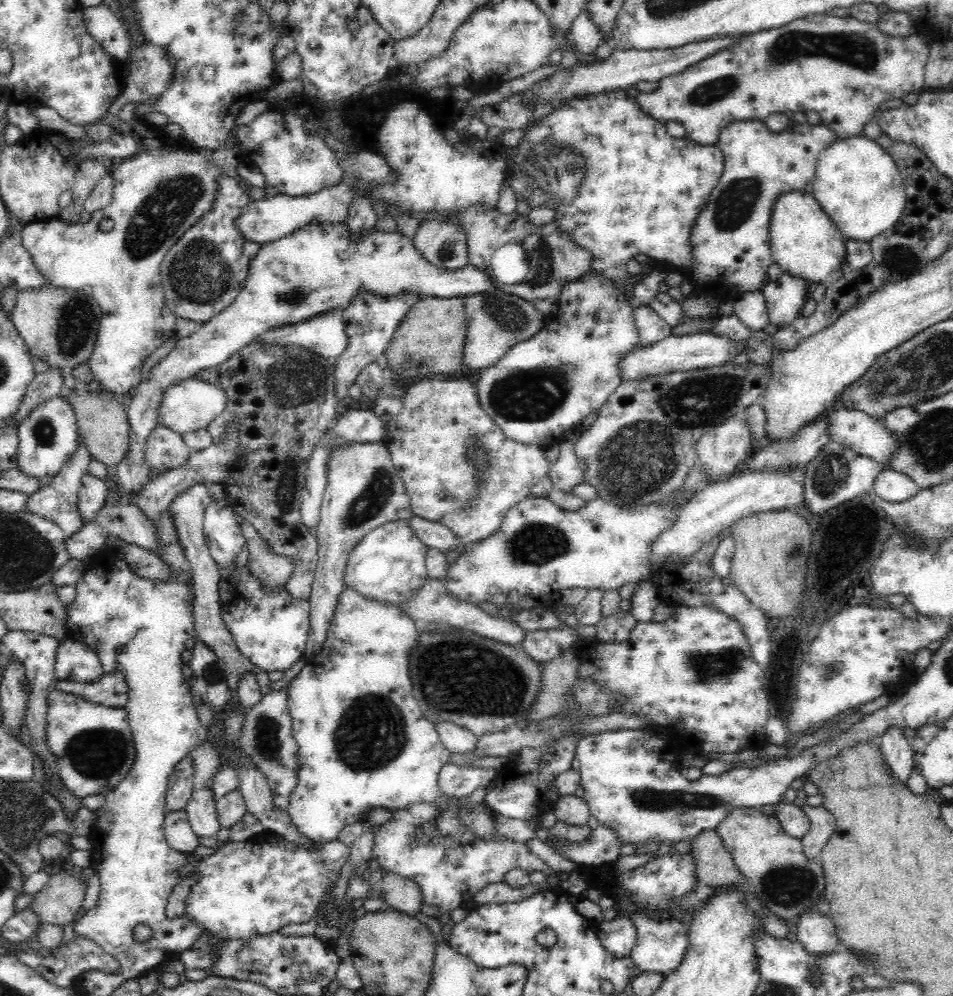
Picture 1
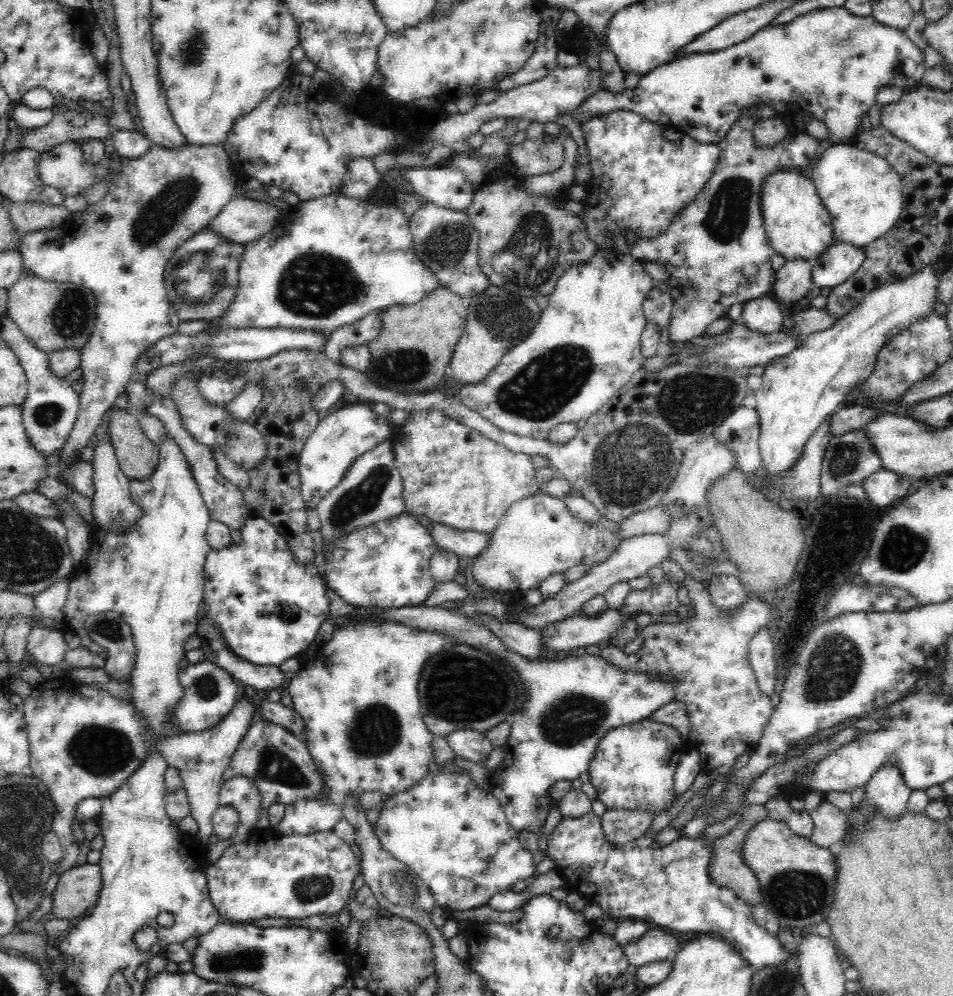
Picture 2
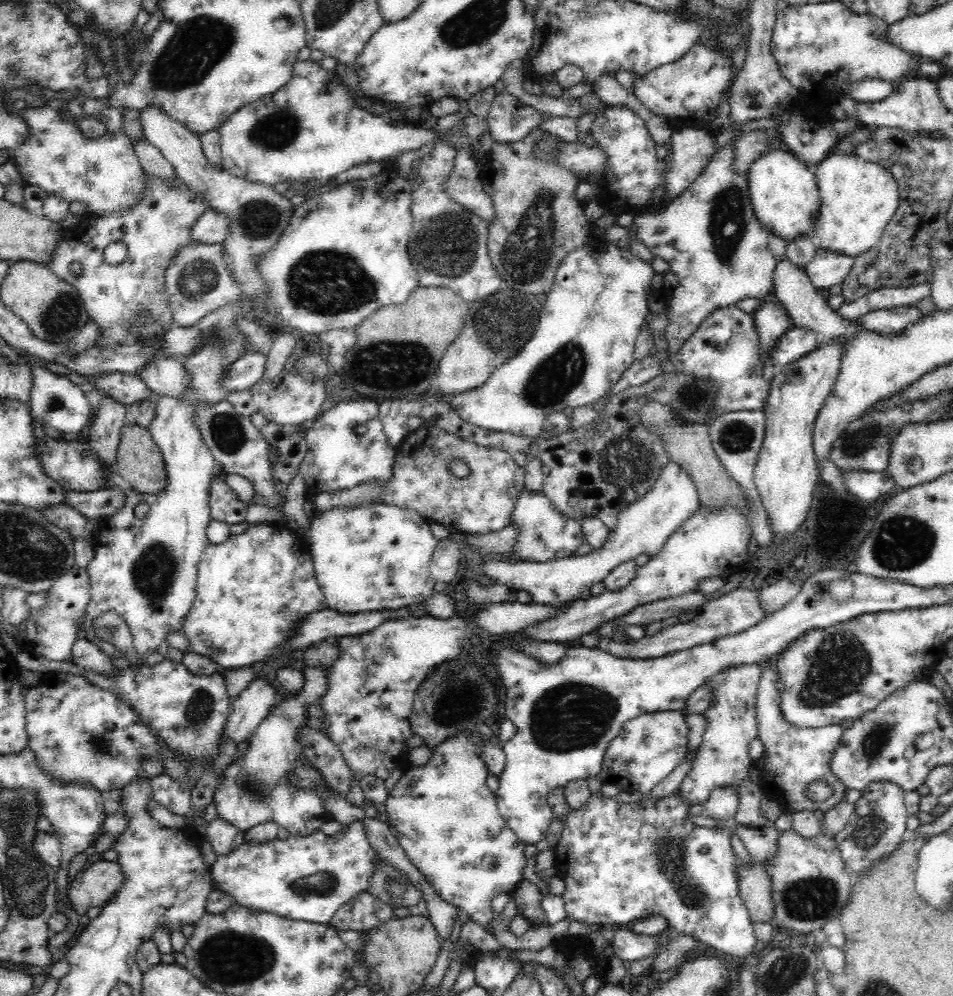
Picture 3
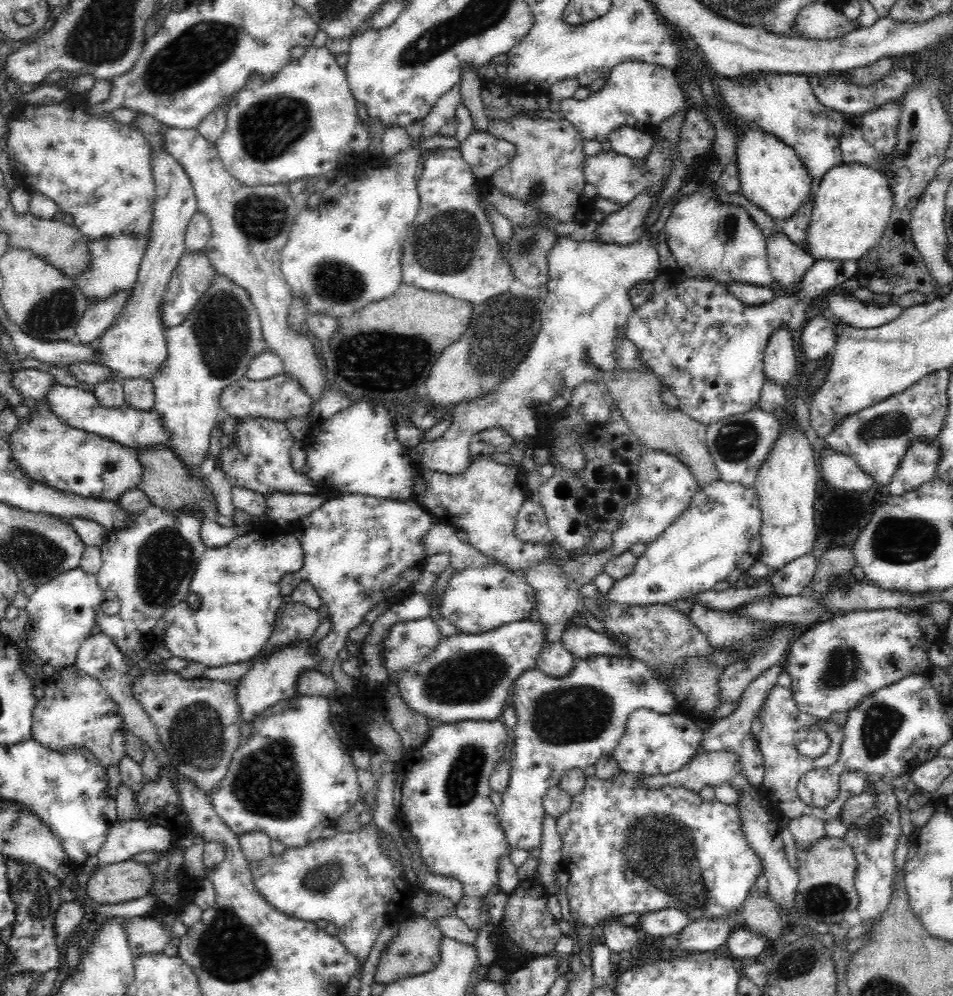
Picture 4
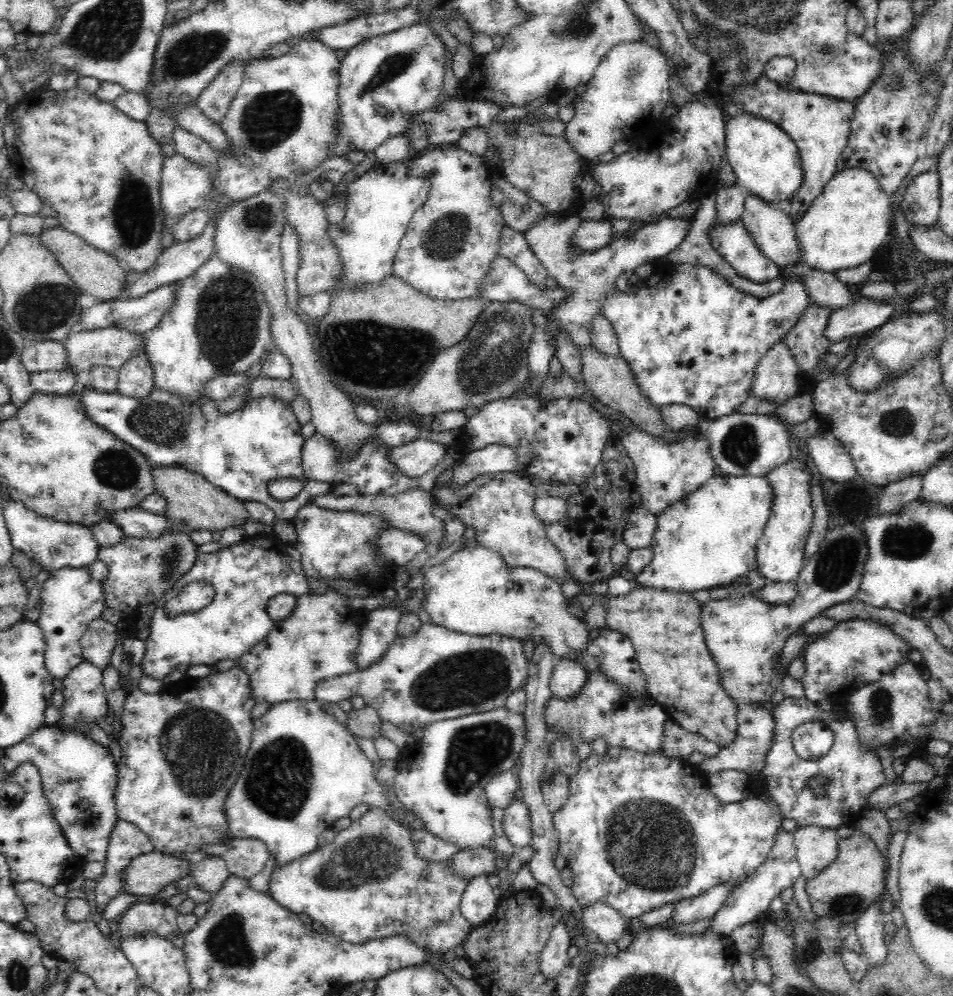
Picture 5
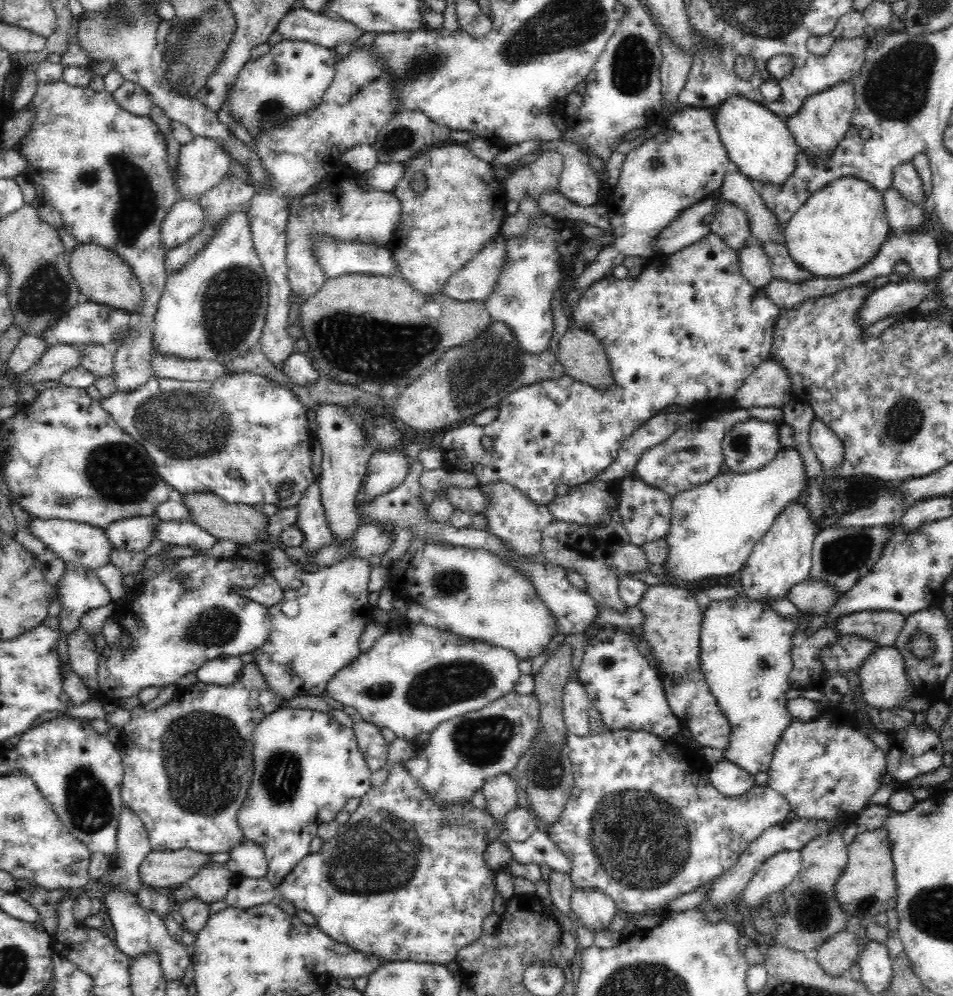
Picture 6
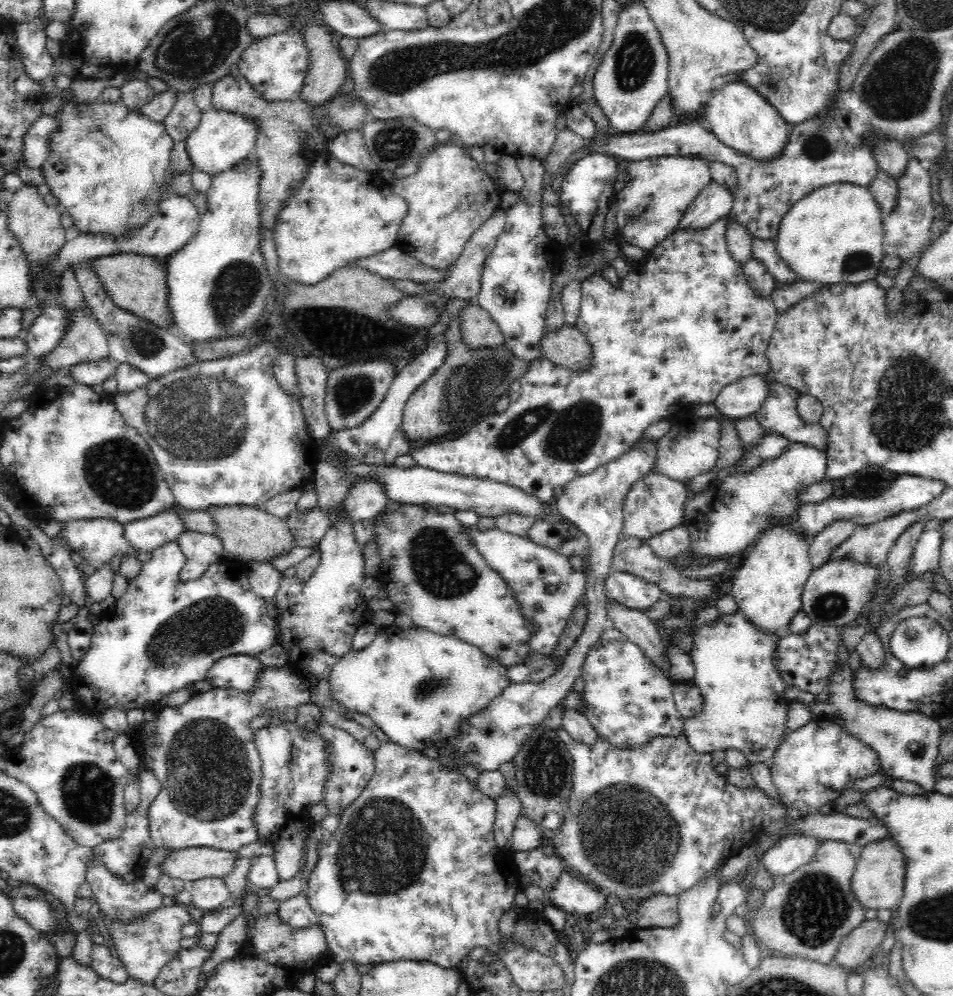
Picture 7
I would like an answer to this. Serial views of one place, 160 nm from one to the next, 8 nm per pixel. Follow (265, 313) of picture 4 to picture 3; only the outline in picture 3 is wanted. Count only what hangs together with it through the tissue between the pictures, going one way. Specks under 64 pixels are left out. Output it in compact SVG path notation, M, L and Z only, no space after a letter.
M148 104L138 111L144 138L153 144L173 167L175 176L183 180L193 192L200 194L210 210L229 216L231 227L228 236L222 242L224 266L227 264L229 274L235 278L236 283L239 283L241 292L244 293L244 300L251 297L262 300L265 296L264 284L260 276L256 275L256 271L252 271L252 268L255 268L256 256L267 252L278 242L280 234L288 226L288 220L295 206L276 193L274 187L253 183L213 168L205 159L199 136L190 132L182 123L172 119L159 106Z

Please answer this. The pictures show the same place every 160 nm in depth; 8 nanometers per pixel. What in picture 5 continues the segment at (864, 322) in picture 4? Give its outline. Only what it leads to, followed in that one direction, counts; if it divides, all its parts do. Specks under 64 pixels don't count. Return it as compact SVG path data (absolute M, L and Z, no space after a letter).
M796 263L795 267L781 272L785 278L799 276L807 286L810 299L814 304L831 308L832 311L852 306L856 298L847 291L844 283L836 279L836 275L818 269L810 268L807 264Z

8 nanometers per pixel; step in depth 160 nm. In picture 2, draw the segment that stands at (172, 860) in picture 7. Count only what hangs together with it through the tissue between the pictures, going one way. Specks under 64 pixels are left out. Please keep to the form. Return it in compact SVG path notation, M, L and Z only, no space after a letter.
M85 863L60 874L52 892L54 919L70 920L93 908L102 886L100 865Z

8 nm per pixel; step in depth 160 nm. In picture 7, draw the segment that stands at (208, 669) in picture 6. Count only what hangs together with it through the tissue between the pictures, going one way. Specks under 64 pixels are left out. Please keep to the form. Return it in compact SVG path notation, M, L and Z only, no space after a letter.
M228 655L216 660L204 680L214 688L234 688L251 692L256 687L263 665L253 656Z

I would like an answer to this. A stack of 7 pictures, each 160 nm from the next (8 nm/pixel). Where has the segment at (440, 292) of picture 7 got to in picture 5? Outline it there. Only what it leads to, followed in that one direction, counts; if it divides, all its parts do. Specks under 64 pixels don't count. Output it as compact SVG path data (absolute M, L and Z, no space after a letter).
M499 254L481 284L481 294L485 302L515 301L548 315L552 308L564 301L566 291L558 286L547 289L535 285L524 271Z

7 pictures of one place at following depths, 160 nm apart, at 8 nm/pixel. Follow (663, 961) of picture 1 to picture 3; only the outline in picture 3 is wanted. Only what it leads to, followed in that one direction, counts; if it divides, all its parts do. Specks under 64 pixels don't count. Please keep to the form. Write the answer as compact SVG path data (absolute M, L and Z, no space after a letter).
M622 926L615 927L613 940L613 952L615 956L622 960L642 960L658 954L662 943L654 939L653 936L636 935L630 930L622 929Z

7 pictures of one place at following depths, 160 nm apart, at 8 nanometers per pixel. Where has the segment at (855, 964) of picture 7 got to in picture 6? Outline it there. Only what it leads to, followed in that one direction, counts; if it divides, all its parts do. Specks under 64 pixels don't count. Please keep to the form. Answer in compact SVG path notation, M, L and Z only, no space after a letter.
M834 932L810 954L831 977L844 977L859 959L858 940L853 932Z

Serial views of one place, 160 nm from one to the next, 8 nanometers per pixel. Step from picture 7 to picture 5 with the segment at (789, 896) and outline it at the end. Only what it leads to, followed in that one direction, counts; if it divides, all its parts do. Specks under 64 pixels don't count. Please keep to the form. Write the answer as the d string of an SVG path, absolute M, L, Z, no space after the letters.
M814 824L797 826L793 832L796 858L804 878L819 876L828 864L834 862L838 852L837 829L822 828Z

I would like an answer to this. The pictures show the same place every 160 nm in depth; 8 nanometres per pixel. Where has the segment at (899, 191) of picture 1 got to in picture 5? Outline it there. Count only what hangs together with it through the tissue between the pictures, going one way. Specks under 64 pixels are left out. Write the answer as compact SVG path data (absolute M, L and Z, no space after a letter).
M862 168L834 172L828 184L825 184L822 192L795 224L802 262L810 268L830 273L844 268L856 268L871 260L886 240L891 202L891 196L882 190L880 183L871 172L864 171Z

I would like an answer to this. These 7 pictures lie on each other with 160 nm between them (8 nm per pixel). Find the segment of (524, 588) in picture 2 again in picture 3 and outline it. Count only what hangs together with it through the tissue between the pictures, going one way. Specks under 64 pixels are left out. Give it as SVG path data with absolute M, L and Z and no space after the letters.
M526 489L515 502L511 515L511 524L518 530L516 545L508 556L510 561L548 562L573 557L585 543L580 522L556 512L552 501L546 499L542 492Z

